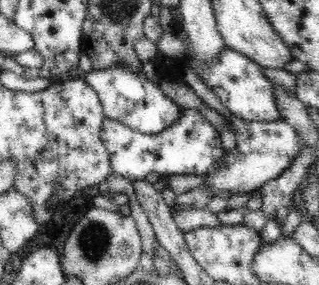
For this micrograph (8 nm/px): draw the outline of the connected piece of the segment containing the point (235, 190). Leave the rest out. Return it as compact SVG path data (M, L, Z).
M234 117L232 124L234 124L237 147L224 154L222 164L218 168L210 170L203 176L209 185L208 191L194 188L176 196L172 206L176 211L190 207L208 210L206 208L208 200L216 197L217 193L221 194L222 198L231 197L230 192L233 195L252 193L260 189L265 182L278 178L292 164L294 156L300 152L298 131L282 119L272 122L246 122Z

